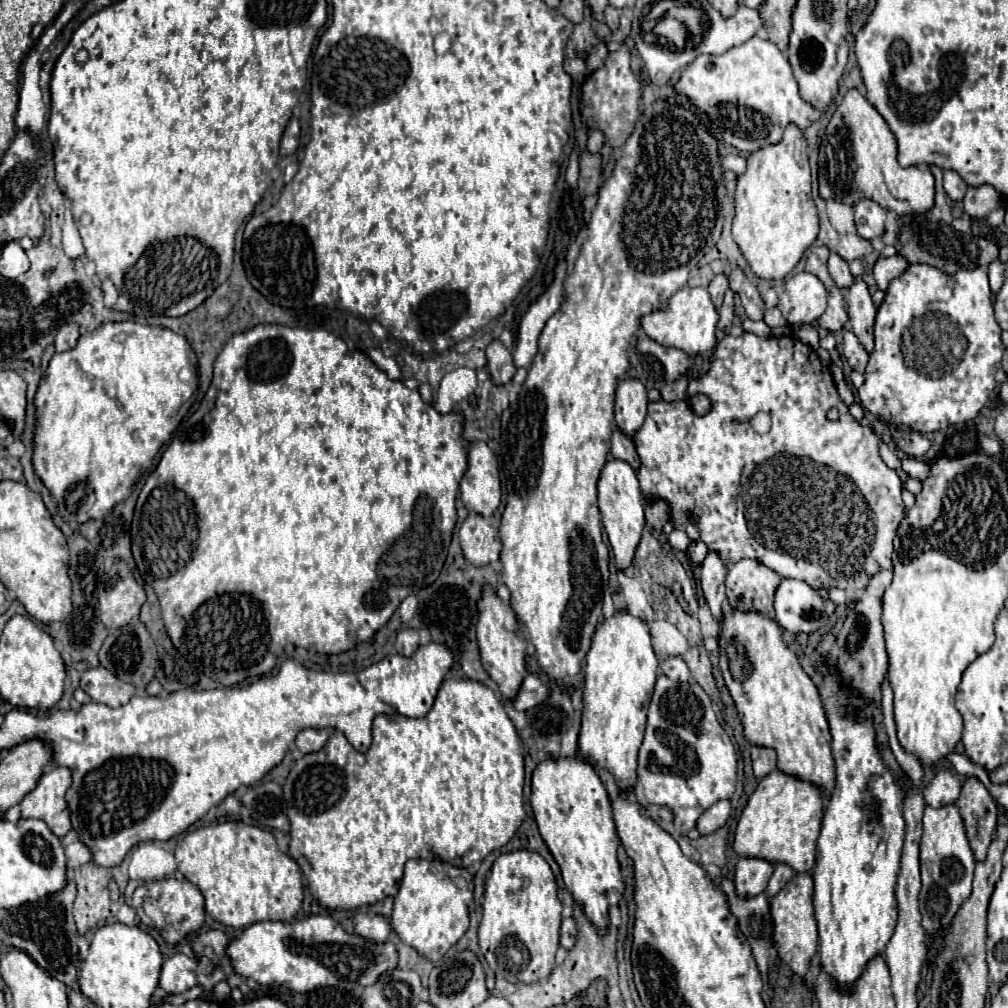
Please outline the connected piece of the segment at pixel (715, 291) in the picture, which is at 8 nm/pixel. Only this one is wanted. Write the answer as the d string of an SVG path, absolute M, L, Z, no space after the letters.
M721 273L721 275L715 275L715 279L709 283L709 293L711 293L711 299L713 299L713 305L719 309L721 303L723 303L723 295L725 291L729 289L729 281L727 277Z

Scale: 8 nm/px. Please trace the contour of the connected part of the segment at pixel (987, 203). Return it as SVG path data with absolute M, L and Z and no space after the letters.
M991 185L969 187L963 205L965 205L965 213L971 219L987 219L989 213L1001 205L1001 197Z

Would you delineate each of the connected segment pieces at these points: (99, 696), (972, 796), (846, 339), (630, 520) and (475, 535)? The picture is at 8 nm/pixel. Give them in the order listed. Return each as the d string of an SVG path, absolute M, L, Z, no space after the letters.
M95 667L83 673L81 689L95 701L109 707L125 705L133 695L137 695L137 687L133 683L121 681L117 675L107 671L105 667Z
M975 777L967 779L961 797L957 799L959 813L965 823L969 845L975 853L977 861L983 861L987 855L987 847L991 843L993 831L997 827L997 805L983 783Z
M845 331L843 335L843 356L853 371L859 371L859 373L865 371L869 355L867 355L867 351L861 347L861 343L859 343L857 337L853 335L853 331Z
M611 459L601 471L599 477L599 509L603 527L609 537L609 545L615 555L615 565L619 571L625 571L633 565L637 545L641 541L641 533L645 527L645 515L643 515L643 493L637 483L635 471L625 461Z
M469 513L469 517L459 529L459 539L465 559L473 567L483 567L493 561L499 561L499 553L501 553L499 535L481 515Z

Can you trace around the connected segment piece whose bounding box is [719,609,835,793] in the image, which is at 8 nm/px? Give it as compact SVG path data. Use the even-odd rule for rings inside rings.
M735 609L733 613L723 613L719 629L719 651L719 666L725 685L735 701L737 713L743 721L745 737L755 745L773 747L777 751L777 765L783 773L811 781L819 785L825 793L831 793L835 785L835 763L831 755L831 733L827 713L815 683L799 665L795 651L791 651L783 641L783 631L777 621L763 617L759 611L743 613Z

